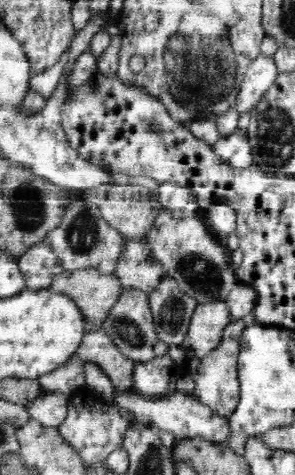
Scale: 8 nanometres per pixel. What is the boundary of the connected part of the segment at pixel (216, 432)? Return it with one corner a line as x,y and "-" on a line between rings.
175,390
165,395
145,395
137,391
118,393
118,403
124,405
130,413
140,420
150,422
152,426
173,435
175,442
184,439
203,437
205,441
224,443
227,440
228,426
226,419
215,414
206,405
198,402
192,394

